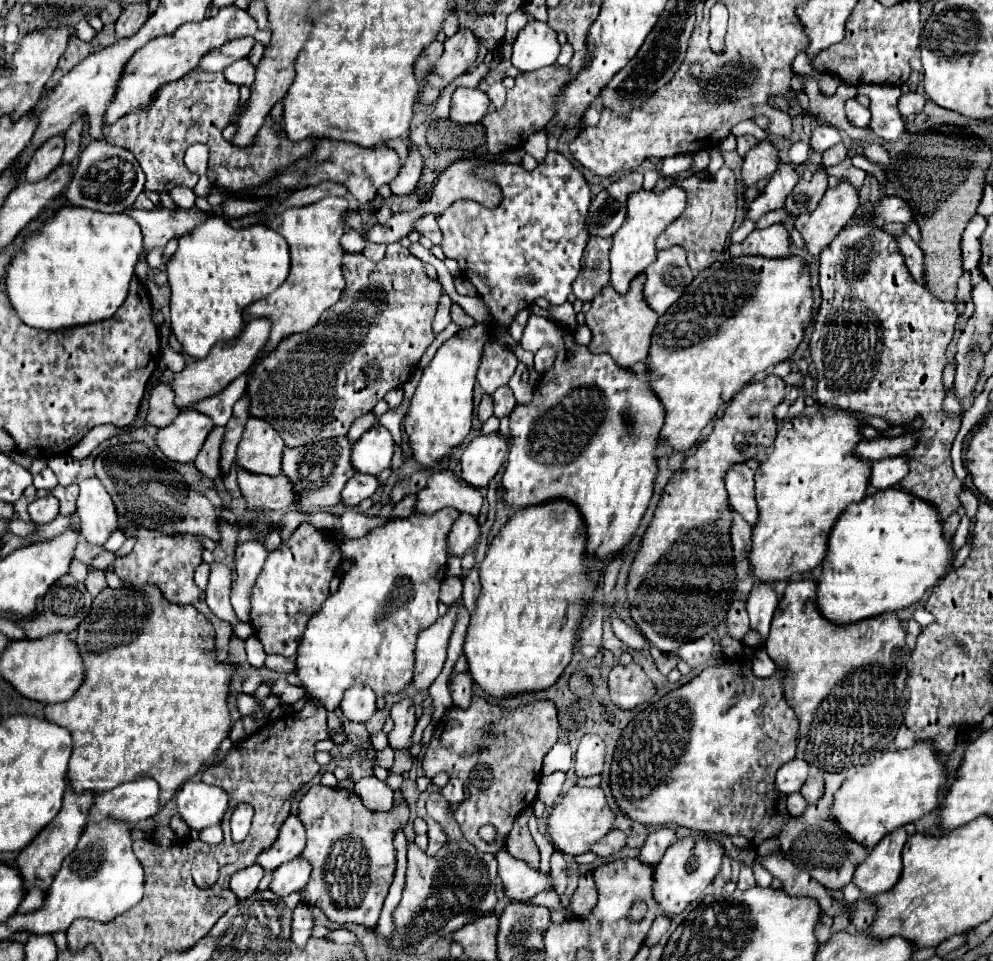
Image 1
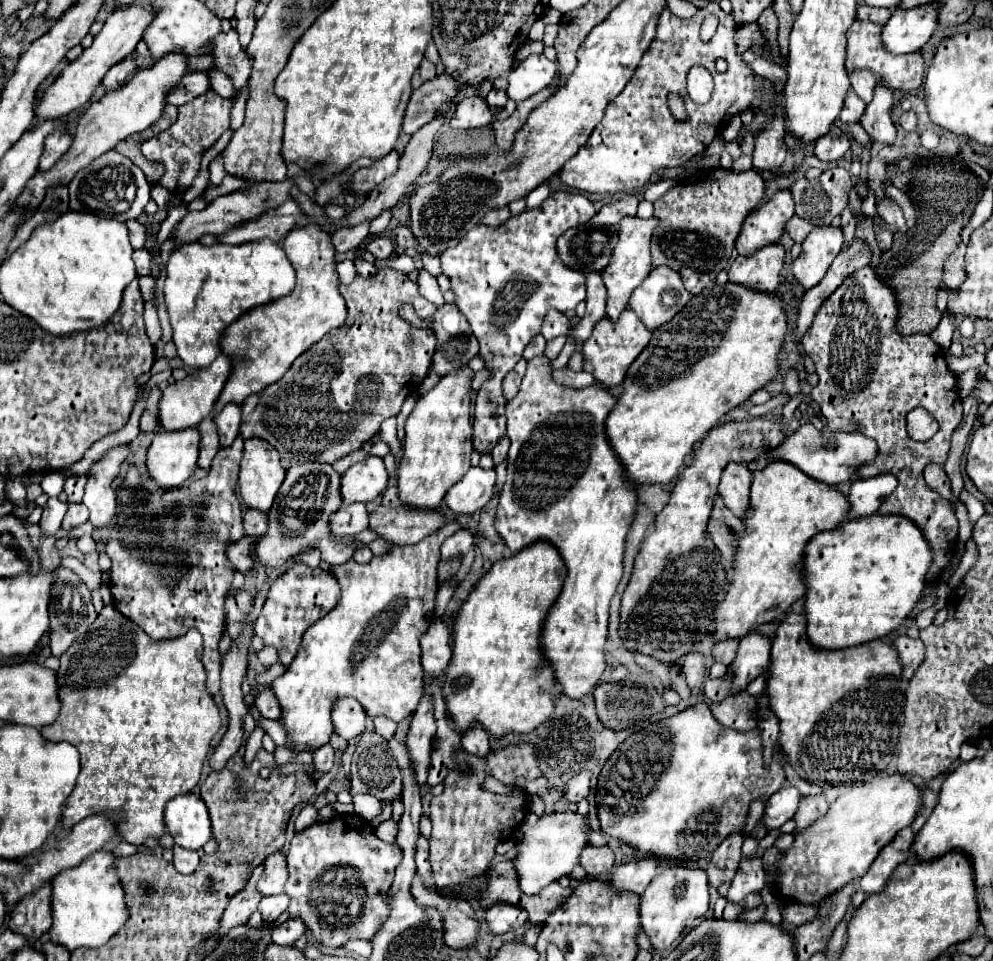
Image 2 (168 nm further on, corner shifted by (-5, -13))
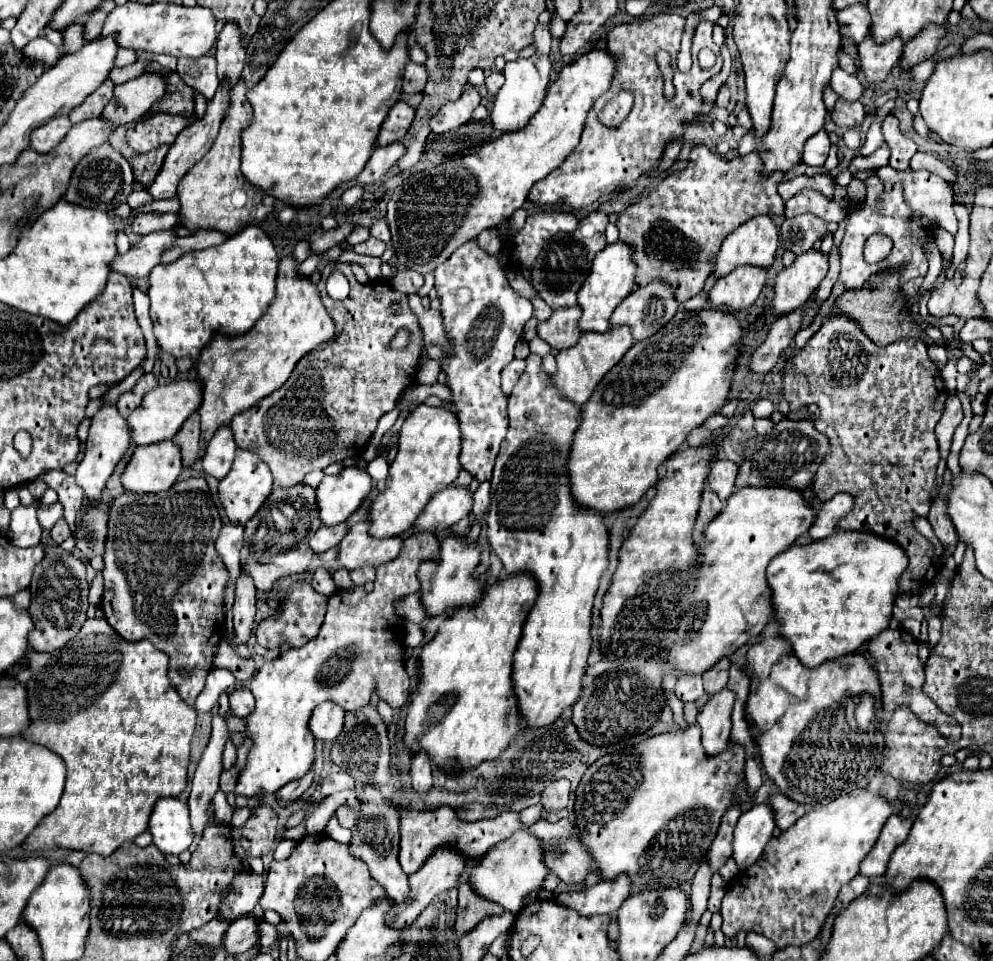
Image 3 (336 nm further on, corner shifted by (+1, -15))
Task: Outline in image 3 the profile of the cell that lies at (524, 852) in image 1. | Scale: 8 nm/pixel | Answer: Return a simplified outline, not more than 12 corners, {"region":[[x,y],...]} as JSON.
{"region":[[459,885],[455,933],[465,935],[481,919],[503,915],[489,903]]}

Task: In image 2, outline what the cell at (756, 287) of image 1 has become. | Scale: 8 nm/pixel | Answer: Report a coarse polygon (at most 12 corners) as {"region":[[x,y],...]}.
{"region":[[703,289],[655,329],[605,421],[667,485],[779,373],[775,293]]}

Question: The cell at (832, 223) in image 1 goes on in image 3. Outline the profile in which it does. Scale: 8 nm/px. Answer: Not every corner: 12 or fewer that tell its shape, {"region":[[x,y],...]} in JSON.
{"region":[[797,255],[775,279],[773,317],[799,309],[825,279],[827,255]]}

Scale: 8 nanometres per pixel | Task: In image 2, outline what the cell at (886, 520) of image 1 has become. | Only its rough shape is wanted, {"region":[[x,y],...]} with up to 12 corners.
{"region":[[903,515],[843,521],[805,549],[811,643],[909,619],[931,557]]}

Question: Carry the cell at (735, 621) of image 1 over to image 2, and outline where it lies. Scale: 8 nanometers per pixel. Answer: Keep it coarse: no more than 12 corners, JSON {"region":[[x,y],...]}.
{"region":[[739,639],[719,641],[713,657],[725,665],[733,663]]}

